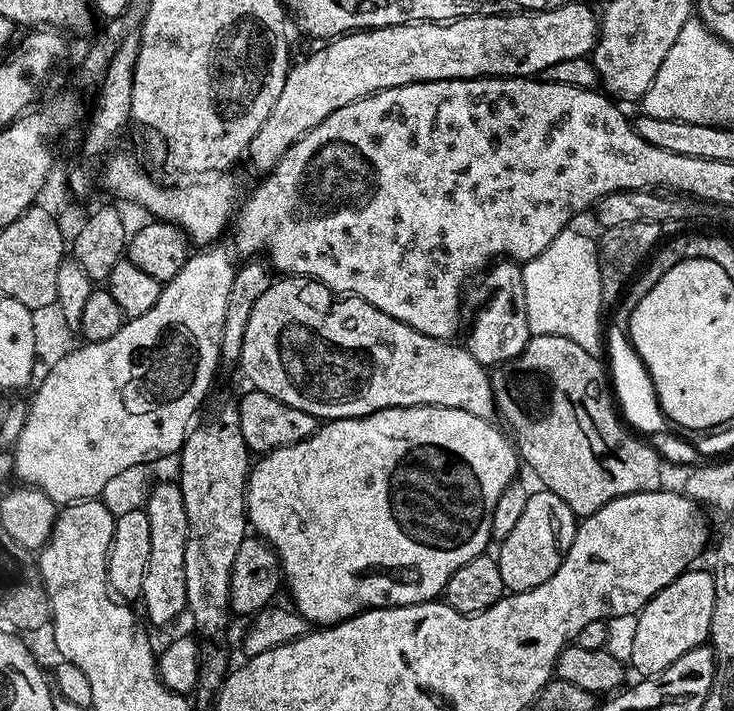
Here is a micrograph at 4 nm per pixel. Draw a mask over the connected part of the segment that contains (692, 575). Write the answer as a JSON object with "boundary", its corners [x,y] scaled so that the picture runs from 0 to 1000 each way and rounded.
{"boundary":[[[948,796],[931,805],[924,813],[918,813],[918,819],[913,819],[913,824],[896,830],[896,835],[891,835],[891,841],[886,841],[886,847],[880,847],[880,852],[865,868],[861,885],[860,944],[862,940],[868,945],[865,949],[872,954],[890,951],[907,942],[907,937],[913,937],[913,931],[929,925],[929,920],[935,920],[935,914],[946,914],[954,906],[960,904],[970,887],[971,864],[973,813],[969,803],[960,802],[958,805],[954,796]]]}

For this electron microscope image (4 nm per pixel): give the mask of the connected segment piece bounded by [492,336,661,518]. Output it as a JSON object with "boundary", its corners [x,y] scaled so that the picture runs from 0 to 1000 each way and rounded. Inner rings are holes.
{"boundary":[[[726,473],[721,478],[719,485],[714,489],[714,496],[706,504],[706,513],[714,523],[721,523],[719,530],[714,530],[711,525],[703,523],[698,529],[698,534],[687,536],[678,526],[670,529],[670,546],[676,551],[676,571],[680,584],[692,589],[692,596],[699,602],[695,608],[696,617],[700,620],[700,629],[706,637],[707,646],[714,647],[725,657],[725,664],[737,675],[740,685],[748,692],[760,695],[760,700],[766,700],[766,706],[771,706],[771,712],[777,712],[777,717],[787,729],[794,729],[809,723],[820,712],[826,712],[826,706],[831,706],[843,698],[853,695],[864,695],[865,692],[892,692],[901,685],[899,681],[899,647],[894,643],[894,636],[881,624],[871,612],[862,610],[853,601],[851,592],[842,584],[841,570],[837,567],[835,549],[831,544],[830,525],[826,522],[824,513],[820,511],[817,501],[807,501],[798,492],[793,492],[793,487],[787,487],[787,481],[777,481],[777,475],[766,475],[764,473]],[[730,527],[736,527],[741,533],[741,540],[747,544],[747,570],[741,574],[737,585],[729,585],[725,581],[725,546],[730,546],[736,540],[736,534]]]}

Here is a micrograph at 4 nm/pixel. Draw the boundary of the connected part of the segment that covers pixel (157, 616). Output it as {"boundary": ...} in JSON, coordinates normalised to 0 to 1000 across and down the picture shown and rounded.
{"boundary":[[[213,678],[206,682],[196,722],[204,729],[204,790],[199,790],[199,807],[193,813],[191,838],[196,844],[200,876],[223,883],[238,866],[251,866],[253,847],[253,712],[248,712],[244,679]]]}

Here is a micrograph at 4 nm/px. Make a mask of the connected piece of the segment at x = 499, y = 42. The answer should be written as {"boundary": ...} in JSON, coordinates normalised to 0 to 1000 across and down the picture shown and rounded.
{"boundary":[[[775,3],[771,8],[760,8],[751,11],[743,17],[722,17],[718,20],[677,20],[673,23],[625,23],[621,28],[609,31],[568,31],[565,34],[538,34],[530,39],[503,39],[500,42],[486,42],[466,51],[459,51],[443,60],[432,73],[421,76],[416,84],[409,84],[396,91],[392,97],[392,108],[384,121],[384,132],[379,132],[379,143],[373,143],[373,155],[368,155],[368,166],[362,166],[362,172],[357,172],[357,183],[351,183],[351,188],[346,188],[346,194],[341,200],[337,211],[337,221],[343,222],[343,231],[354,241],[354,245],[364,245],[371,241],[372,233],[381,226],[384,217],[390,217],[390,211],[395,205],[401,205],[401,200],[406,200],[406,194],[411,194],[428,177],[433,177],[433,172],[439,172],[444,166],[450,166],[450,160],[455,160],[455,155],[460,155],[466,149],[471,149],[477,143],[488,143],[500,135],[508,135],[511,129],[519,129],[527,124],[541,124],[542,121],[553,121],[554,118],[574,118],[582,113],[646,113],[657,107],[707,107],[710,110],[730,110],[743,101],[749,93],[755,93],[755,87],[766,87],[771,82],[787,82],[789,79],[801,79],[807,69],[812,66],[812,52],[815,49],[815,23],[807,18],[796,6],[785,6]]]}

